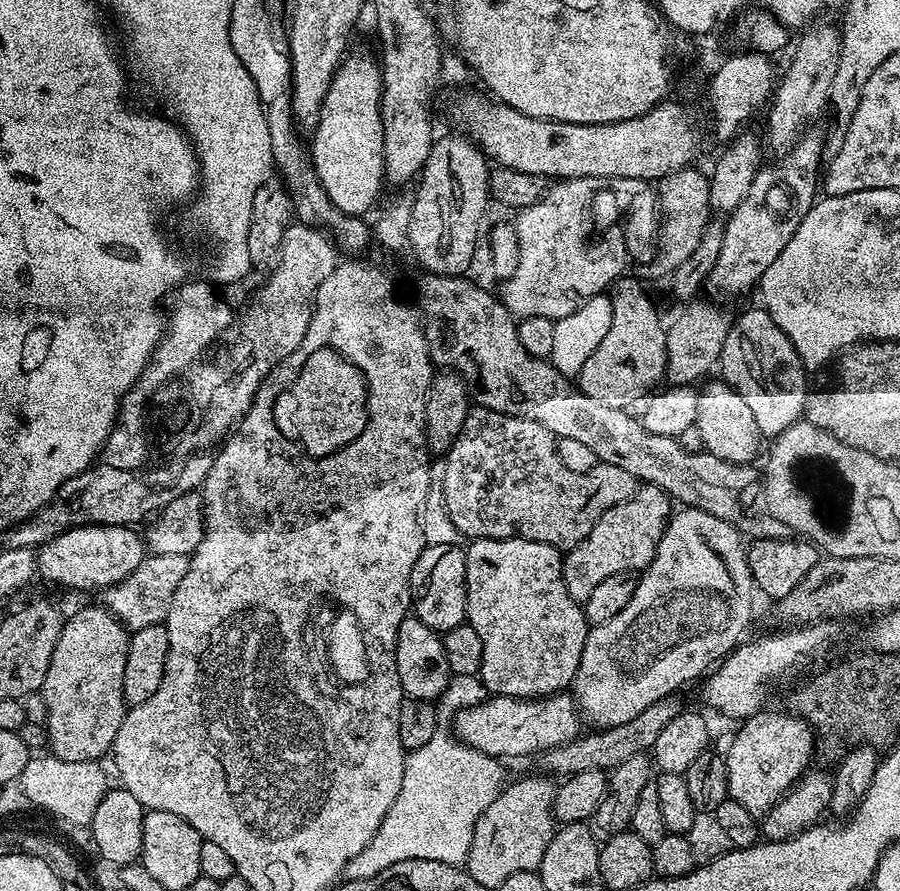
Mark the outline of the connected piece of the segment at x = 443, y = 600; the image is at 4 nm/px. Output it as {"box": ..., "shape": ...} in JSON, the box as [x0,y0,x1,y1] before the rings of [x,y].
{"box":[412,543,466,634],"shape":[[[459,543],[430,544],[424,547],[412,571],[412,603],[414,614],[426,626],[441,634],[465,623],[466,610],[466,558]]]}

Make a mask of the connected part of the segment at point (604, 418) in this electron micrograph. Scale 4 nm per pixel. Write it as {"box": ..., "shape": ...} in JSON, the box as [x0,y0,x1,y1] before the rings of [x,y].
{"box":[414,272,790,540],"shape":[[[433,272],[420,274],[416,280],[414,304],[418,309],[420,326],[424,329],[428,357],[437,369],[451,370],[463,380],[473,405],[505,412],[514,418],[530,418],[530,422],[542,422],[542,426],[546,426],[546,430],[550,430],[559,439],[582,442],[582,446],[594,450],[599,463],[618,466],[636,481],[661,488],[673,501],[690,508],[701,508],[714,514],[714,518],[722,518],[722,522],[730,522],[745,537],[778,540],[789,535],[790,530],[785,524],[772,519],[763,507],[755,508],[752,505],[752,483],[758,480],[757,469],[755,472],[752,464],[722,462],[722,458],[714,458],[714,454],[709,452],[686,449],[677,437],[650,434],[650,430],[646,430],[637,417],[635,420],[627,416],[629,413],[625,409],[606,406],[596,398],[590,398],[547,359],[531,356],[519,341],[517,321],[503,299],[499,295],[491,296],[486,289],[479,288],[474,281],[468,279],[467,275],[439,276]]]}

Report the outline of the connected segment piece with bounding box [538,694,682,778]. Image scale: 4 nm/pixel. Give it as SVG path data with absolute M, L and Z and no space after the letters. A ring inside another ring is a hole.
M676 694L664 696L660 700L655 700L650 706L646 706L646 710L638 714L638 718L630 718L630 722L622 726L592 730L589 731L589 736L581 734L568 744L554 746L550 750L539 753L539 771L552 778L557 778L556 776L567 778L574 774L582 774L582 770L594 770L595 768L611 770L625 762L626 758L630 758L631 755L647 753L654 746L658 734L662 734L664 727L682 711L680 698Z

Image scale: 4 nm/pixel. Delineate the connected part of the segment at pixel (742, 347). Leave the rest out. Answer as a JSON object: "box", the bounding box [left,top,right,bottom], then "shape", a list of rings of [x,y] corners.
{"box":[718,306,808,437],"shape":[[[756,306],[742,313],[729,325],[718,370],[723,379],[734,380],[736,392],[753,411],[763,437],[776,437],[805,415],[808,397],[806,370],[785,332],[763,307]]]}

